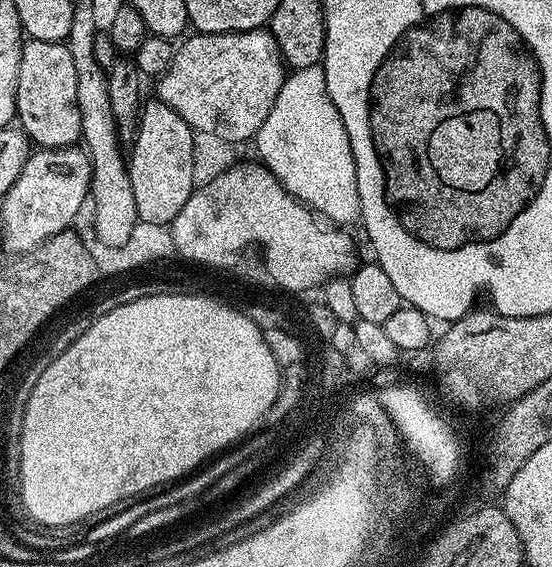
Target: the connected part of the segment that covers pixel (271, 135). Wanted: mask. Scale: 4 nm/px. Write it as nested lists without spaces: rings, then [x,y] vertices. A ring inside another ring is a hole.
[[[319,63],[293,69],[287,75],[264,126],[260,126],[257,144],[257,159],[306,207],[339,226],[350,226],[361,217],[352,142],[348,142],[344,118],[328,94],[327,76]]]

